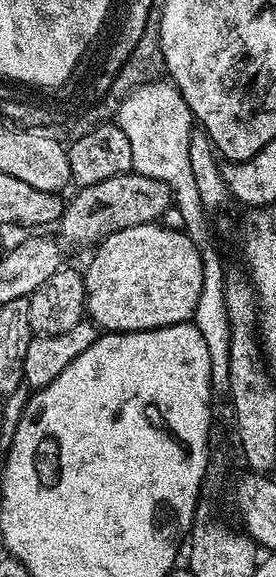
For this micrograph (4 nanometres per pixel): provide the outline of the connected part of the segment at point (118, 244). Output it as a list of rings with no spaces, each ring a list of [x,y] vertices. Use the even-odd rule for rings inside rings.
[[[155,222],[144,226],[128,226],[128,230],[120,230],[112,234],[107,240],[102,241],[93,249],[94,257],[90,260],[90,265],[84,268],[84,279],[86,282],[86,310],[85,315],[98,325],[99,329],[107,332],[139,332],[140,330],[152,330],[153,328],[163,328],[173,324],[187,323],[193,317],[196,310],[196,301],[200,299],[200,286],[204,282],[204,270],[202,269],[202,255],[185,230],[177,227],[165,228],[165,223]]]

